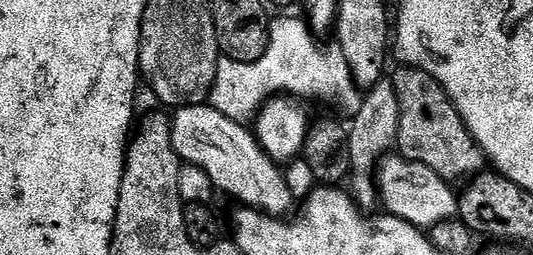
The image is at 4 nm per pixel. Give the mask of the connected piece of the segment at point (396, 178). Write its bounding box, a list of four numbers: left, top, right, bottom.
[376,154,458,230]

